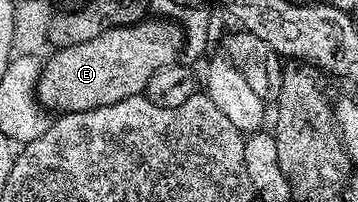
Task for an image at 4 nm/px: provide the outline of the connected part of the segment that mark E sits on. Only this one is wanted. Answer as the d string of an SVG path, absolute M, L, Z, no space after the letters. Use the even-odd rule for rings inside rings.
M145 17L133 26L110 28L86 44L62 46L51 51L48 62L40 67L40 78L36 81L36 101L45 108L57 106L57 111L86 112L143 95L146 80L158 72L158 68L169 66L182 54L182 30L175 22L163 22L160 18Z

